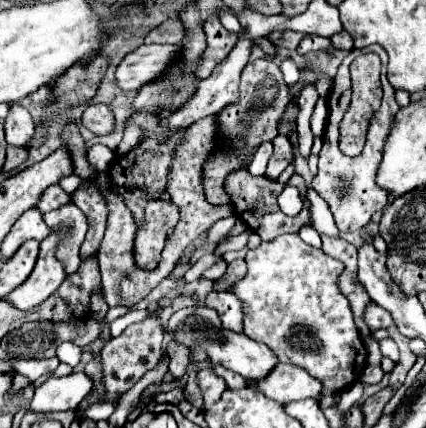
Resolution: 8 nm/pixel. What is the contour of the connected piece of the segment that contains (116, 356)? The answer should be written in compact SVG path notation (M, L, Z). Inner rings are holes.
M150 316L142 322L130 324L118 338L112 338L102 348L102 372L104 372L104 386L108 390L108 402L114 402L116 392L128 392L150 368L156 366L156 362L162 356L162 338L164 338L164 326L160 318Z

